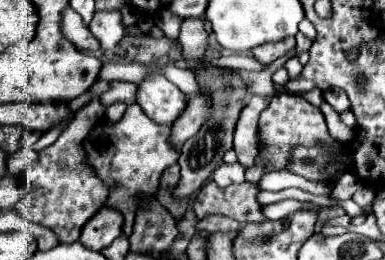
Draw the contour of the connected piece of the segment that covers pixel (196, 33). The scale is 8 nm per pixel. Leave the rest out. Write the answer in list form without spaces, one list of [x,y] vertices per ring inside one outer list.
[[[185,18],[181,24],[181,44],[187,60],[199,60],[207,48],[207,32],[201,18]]]

